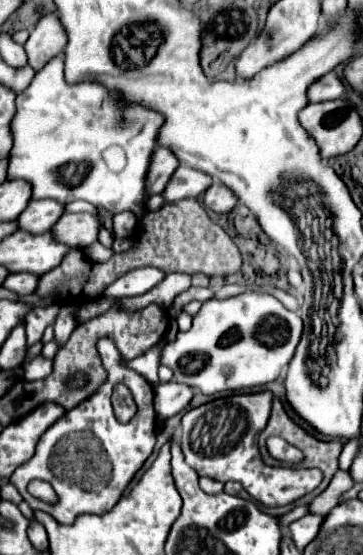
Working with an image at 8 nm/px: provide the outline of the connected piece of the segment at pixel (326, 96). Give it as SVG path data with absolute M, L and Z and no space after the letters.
M331 71L309 87L309 103L333 101L333 99L339 99L343 93L345 93L345 85L343 85L341 77Z

